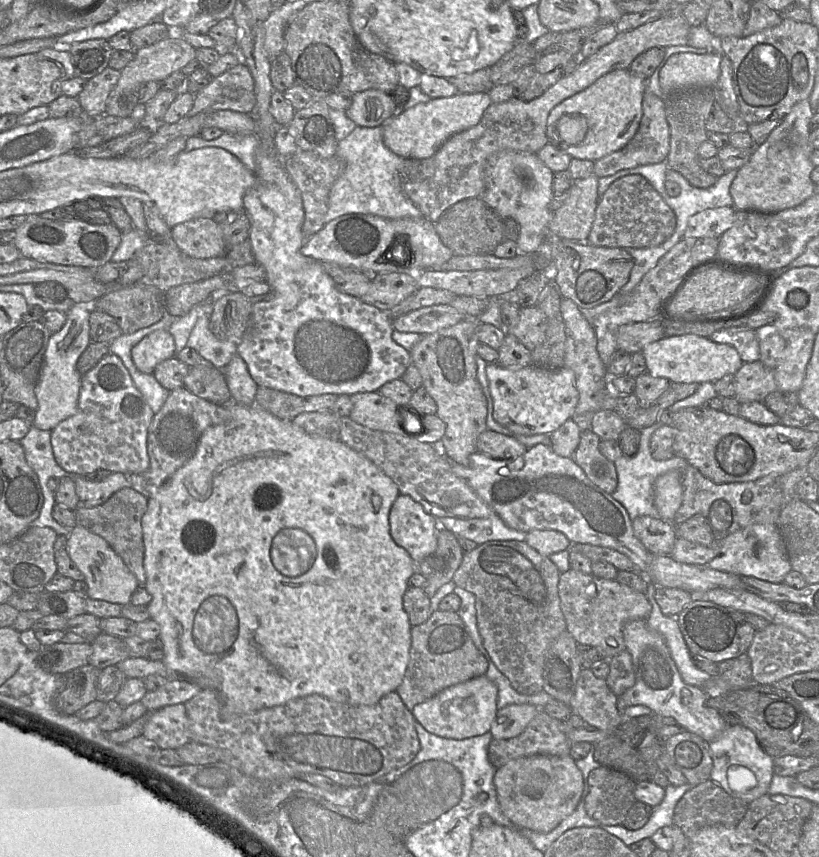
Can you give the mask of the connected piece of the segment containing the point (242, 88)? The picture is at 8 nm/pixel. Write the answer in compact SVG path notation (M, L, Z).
M240 63L213 78L194 95L194 105L187 118L218 110L250 114L255 104L254 80L247 66Z

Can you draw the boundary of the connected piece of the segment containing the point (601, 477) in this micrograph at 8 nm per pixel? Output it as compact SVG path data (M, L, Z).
M581 431L579 445L572 456L572 460L584 471L589 480L611 495L617 487L617 474L613 462L608 461L599 452L598 445L600 441L600 438L592 431Z

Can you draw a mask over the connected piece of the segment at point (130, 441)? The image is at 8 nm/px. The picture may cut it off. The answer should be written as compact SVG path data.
M109 352L82 376L77 412L51 431L55 460L74 476L85 476L99 469L143 473L150 464L147 436L154 415L122 360Z

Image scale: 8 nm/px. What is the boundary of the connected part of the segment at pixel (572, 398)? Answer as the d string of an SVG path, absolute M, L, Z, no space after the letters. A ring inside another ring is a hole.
M487 363L485 373L493 404L493 419L511 432L525 436L550 435L575 412L578 404L576 379L567 367L548 370L531 364L520 369L507 369L496 363Z

